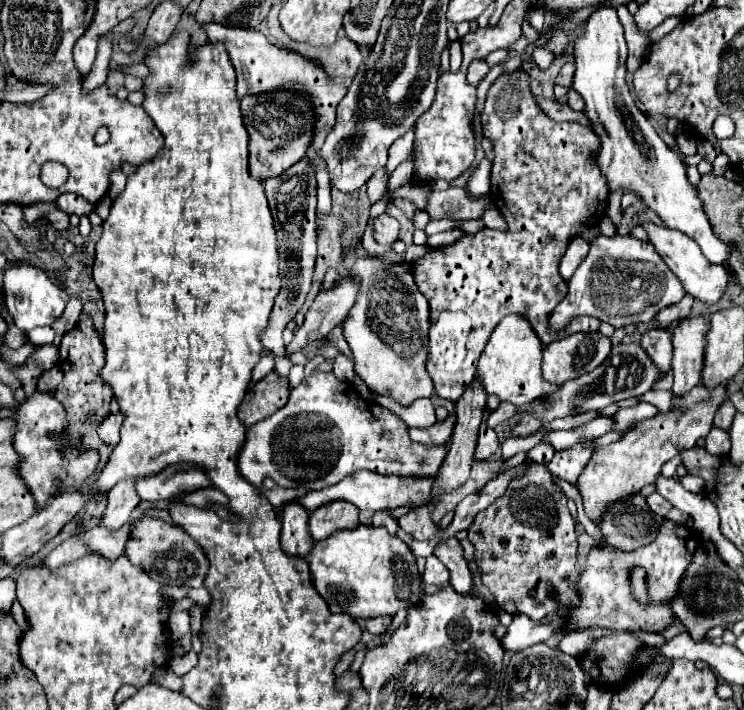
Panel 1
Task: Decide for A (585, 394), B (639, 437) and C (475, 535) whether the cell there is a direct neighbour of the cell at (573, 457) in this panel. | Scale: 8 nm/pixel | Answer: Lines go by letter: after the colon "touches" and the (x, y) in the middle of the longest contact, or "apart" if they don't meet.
A: apart
B: touches (583, 468)
C: touches (549, 470)

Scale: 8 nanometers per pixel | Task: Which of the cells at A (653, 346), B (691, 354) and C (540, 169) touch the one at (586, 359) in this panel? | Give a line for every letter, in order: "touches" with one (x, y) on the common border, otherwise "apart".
A: apart
B: apart
C: touches (568, 335)

